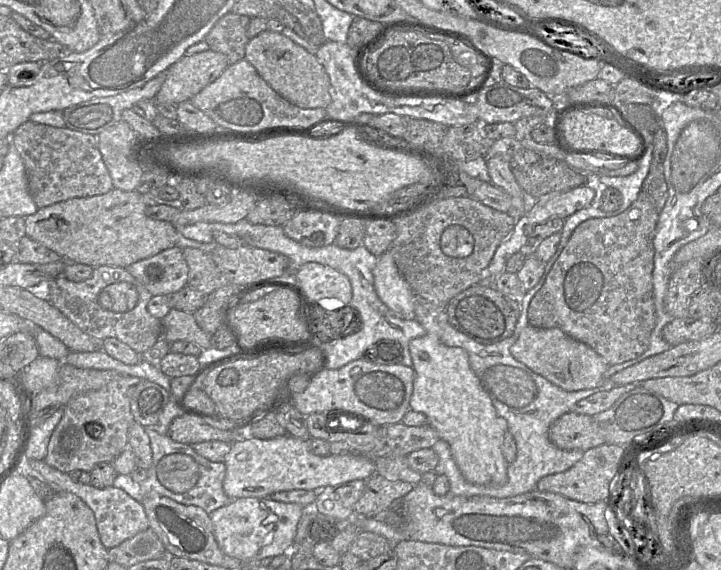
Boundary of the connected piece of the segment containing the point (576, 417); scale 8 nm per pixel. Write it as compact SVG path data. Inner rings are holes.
M572 411L552 423L548 437L556 447L567 451L586 451L605 444L605 438L594 418Z

